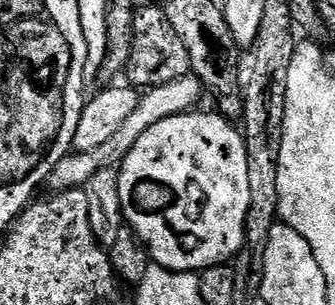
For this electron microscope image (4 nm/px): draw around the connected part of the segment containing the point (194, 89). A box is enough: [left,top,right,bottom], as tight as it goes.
[44,73,203,194]

